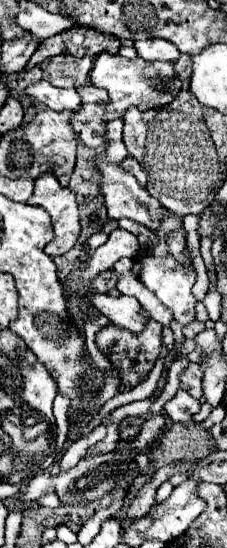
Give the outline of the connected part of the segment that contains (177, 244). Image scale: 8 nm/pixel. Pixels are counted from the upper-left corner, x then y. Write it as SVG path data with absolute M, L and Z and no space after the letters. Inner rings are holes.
M181 226L181 232L173 232L169 236L169 254L173 254L181 264L185 264L185 244L187 244L187 230Z

